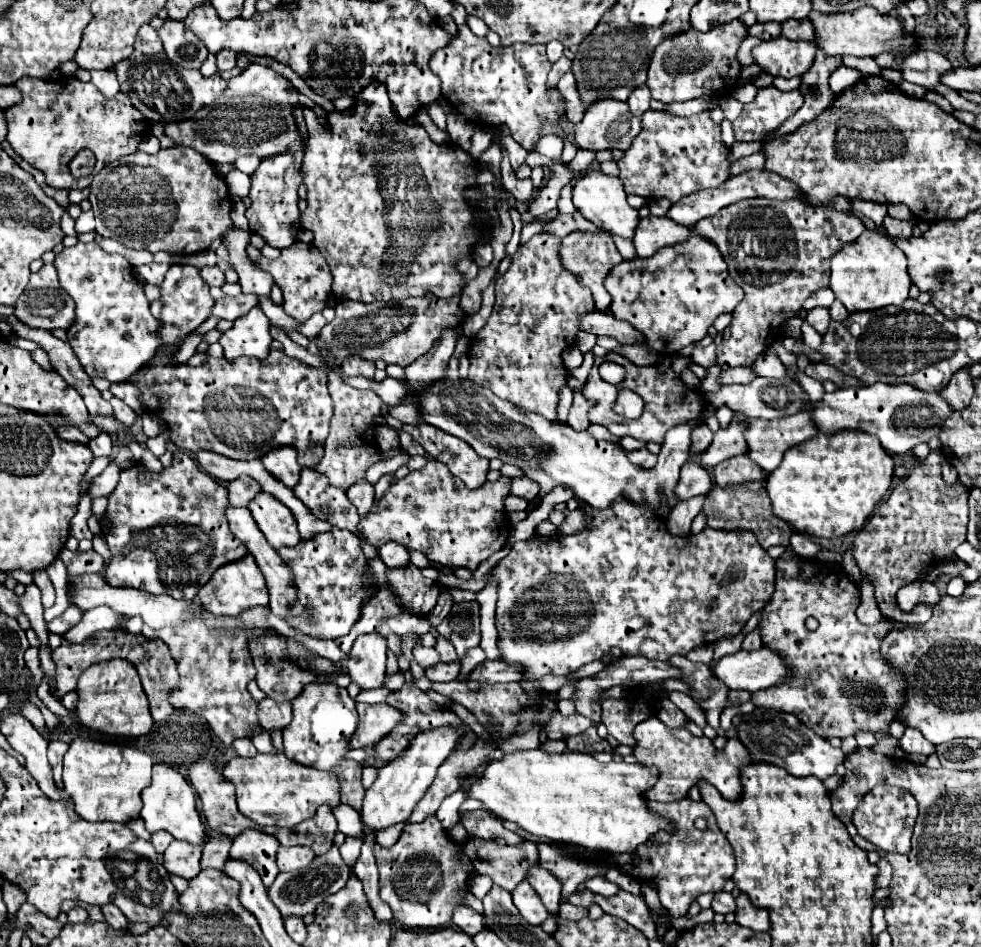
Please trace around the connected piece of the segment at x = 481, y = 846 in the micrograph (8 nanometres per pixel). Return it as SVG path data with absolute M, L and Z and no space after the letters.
M469 840L463 852L471 858L473 868L479 874L491 876L491 880L507 892L527 878L527 870L539 864L539 850L535 842L523 842L523 846L501 846L491 840Z

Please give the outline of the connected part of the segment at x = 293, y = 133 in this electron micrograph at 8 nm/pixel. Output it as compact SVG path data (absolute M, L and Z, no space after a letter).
M251 64L239 76L231 78L227 90L223 92L223 100L223 104L217 102L215 114L167 124L167 136L173 138L175 144L195 148L199 154L215 164L235 162L239 156L245 154L255 154L263 160L291 152L293 164L295 168L299 168L303 160L303 142L295 122L295 108L299 106L313 110L315 114L319 114L319 122L327 126L327 112L319 104L299 94L285 76L261 64Z

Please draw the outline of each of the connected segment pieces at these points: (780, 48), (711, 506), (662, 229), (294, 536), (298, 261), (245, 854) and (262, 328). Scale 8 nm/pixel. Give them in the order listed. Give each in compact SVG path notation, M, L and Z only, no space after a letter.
M775 38L769 42L761 42L753 48L755 62L769 72L771 76L803 76L813 60L817 46L813 42L791 42L787 38Z
M747 482L747 484L739 484L739 486L725 486L725 488L713 486L711 492L705 496L703 512L705 512L707 524L711 528L751 530L765 550L771 546L777 546L777 544L783 544L783 546L789 544L791 528L787 526L787 522L783 522L781 518L777 518L773 514L771 500L769 500L769 494L767 494L763 482Z
M649 216L639 222L639 230L635 232L633 244L637 250L637 256L653 256L657 250L665 246L675 246L679 242L685 242L691 236L691 228L675 224L671 218L661 216Z
M259 492L247 506L265 534L267 542L277 550L281 546L295 546L299 544L299 532L295 526L295 518L287 506L283 506L275 496L267 492Z
M295 242L287 250L281 250L281 256L277 260L267 260L265 256L261 256L259 260L255 260L255 264L263 266L263 270L267 270L273 276L275 284L279 284L279 288L283 290L283 308L299 324L303 324L315 312L321 312L325 308L325 300L331 294L333 278L325 258L313 244Z
M249 828L249 830L243 830L239 838L233 840L229 856L243 858L247 864L251 864L261 874L263 884L269 888L275 876L279 874L275 864L277 848L279 848L279 842L275 836Z
M255 306L249 314L235 320L233 328L221 336L221 346L225 348L225 358L235 360L241 356L265 360L271 346L269 334L269 318L263 314L259 306Z

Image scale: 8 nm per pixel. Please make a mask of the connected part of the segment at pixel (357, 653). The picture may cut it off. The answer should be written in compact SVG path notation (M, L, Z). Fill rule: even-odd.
M363 634L355 640L347 668L353 682L361 688L379 688L385 678L387 640L381 634Z

